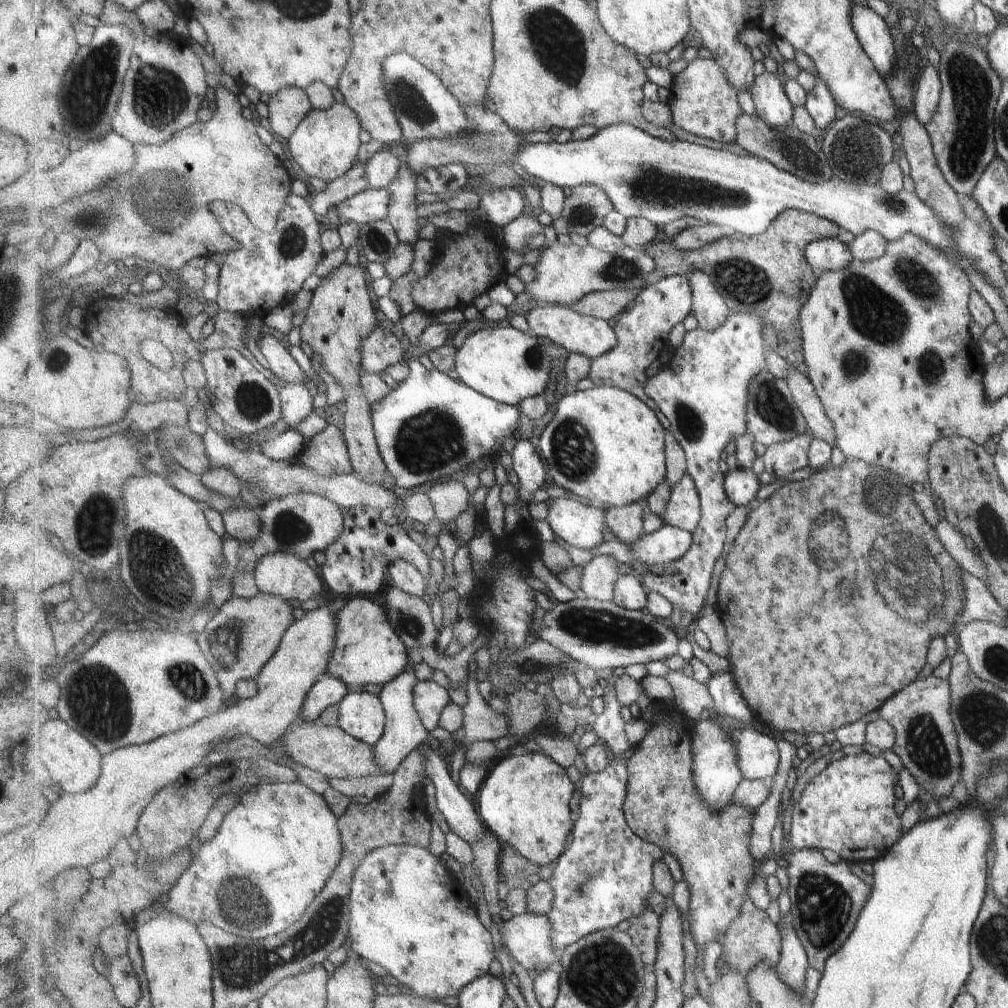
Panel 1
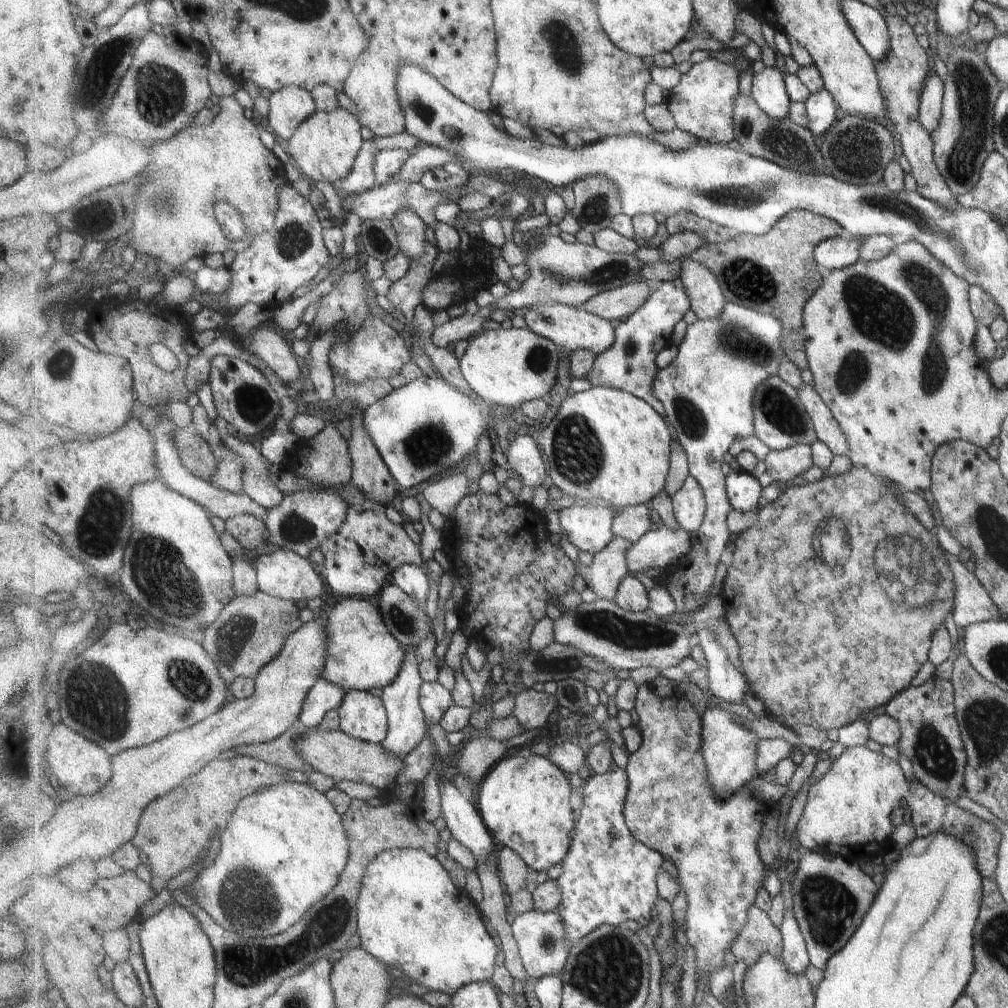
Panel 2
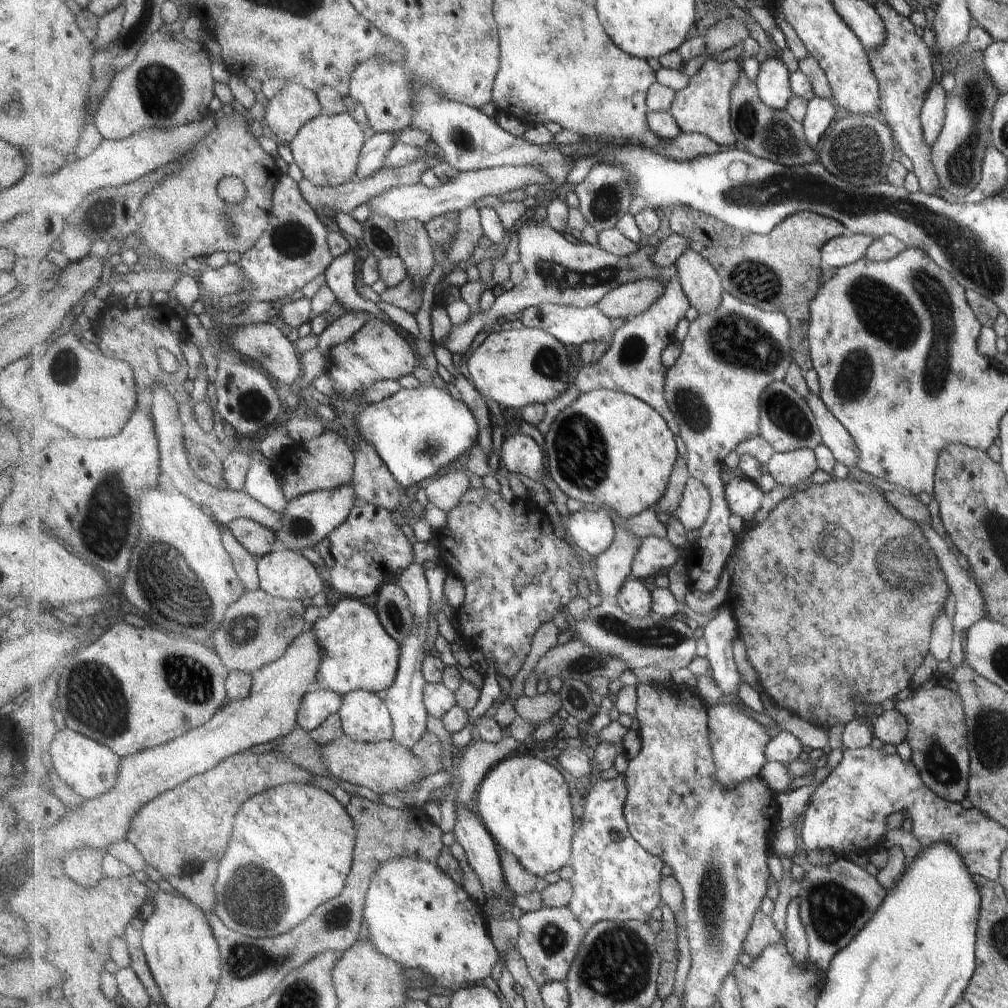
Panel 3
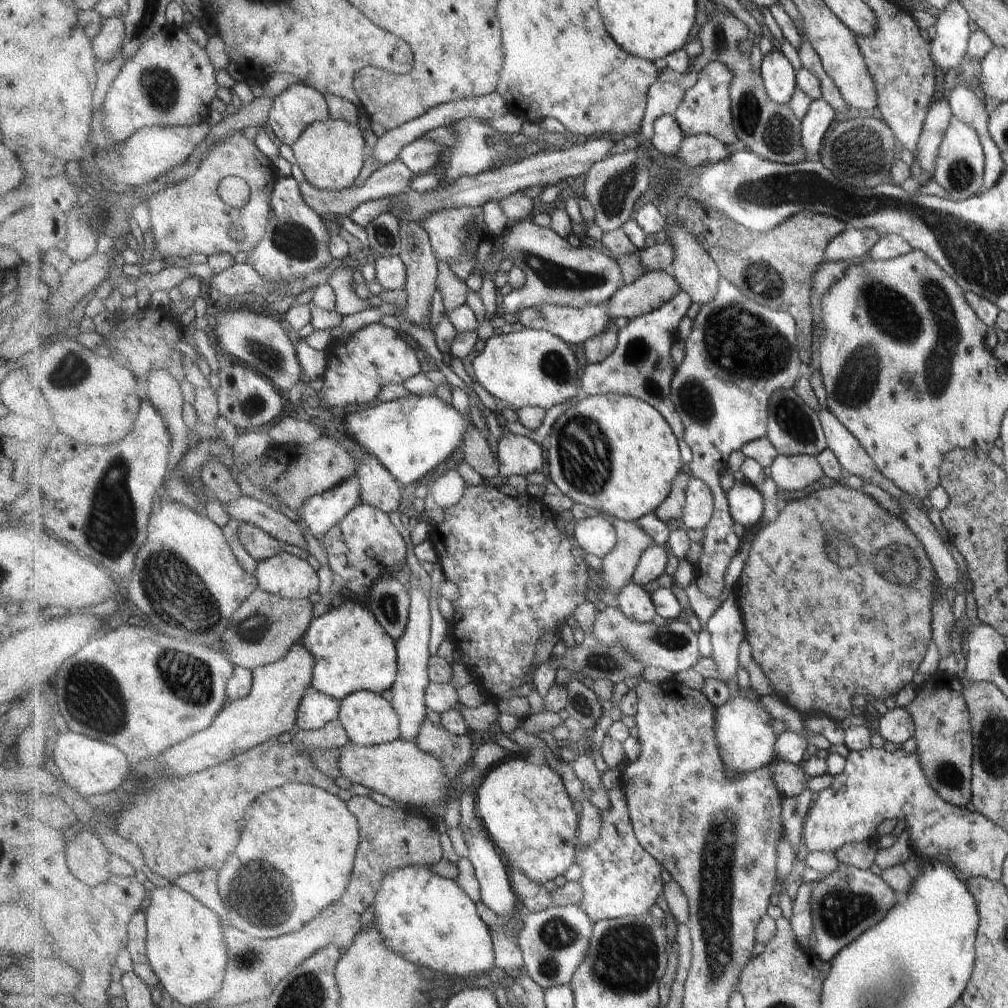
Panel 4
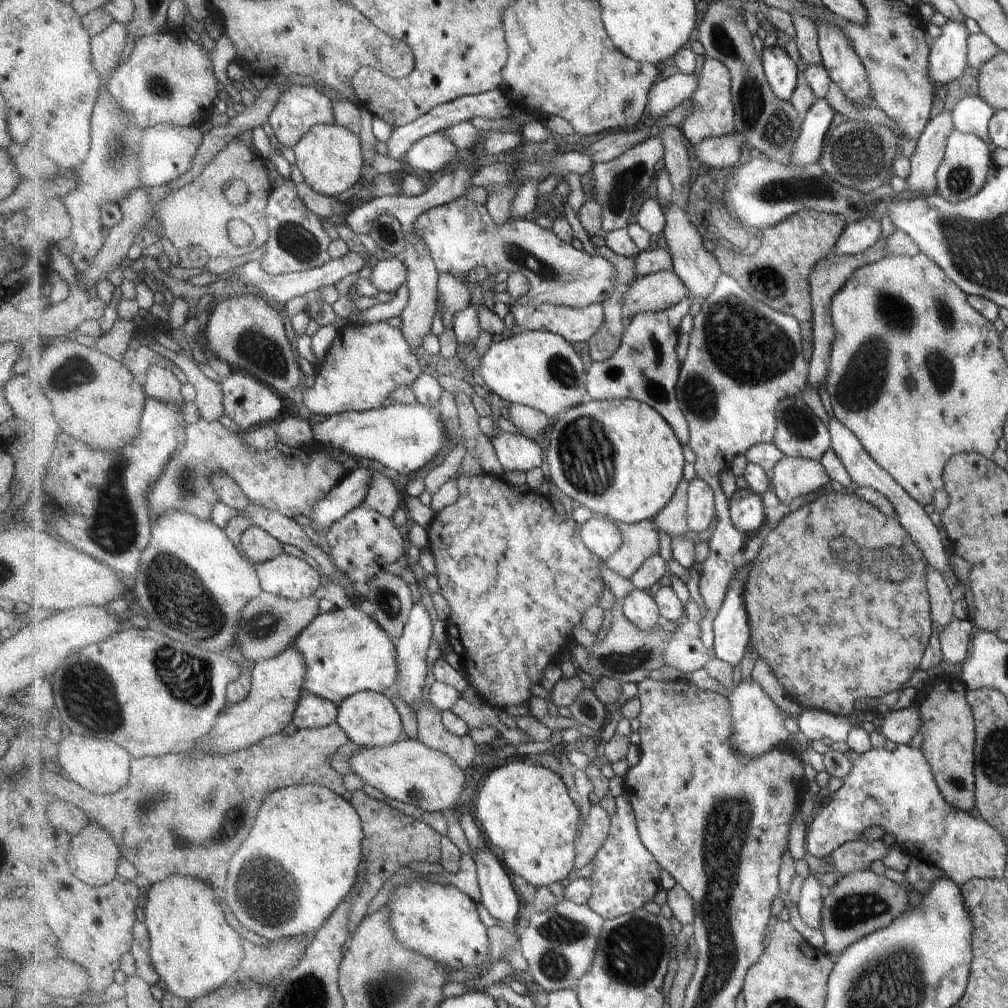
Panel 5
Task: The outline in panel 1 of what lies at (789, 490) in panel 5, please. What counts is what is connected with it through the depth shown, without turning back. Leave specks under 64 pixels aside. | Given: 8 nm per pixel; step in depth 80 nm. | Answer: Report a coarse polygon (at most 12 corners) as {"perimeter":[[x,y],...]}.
{"perimeter":[[809,430],[768,447],[765,470],[786,479],[810,466]]}

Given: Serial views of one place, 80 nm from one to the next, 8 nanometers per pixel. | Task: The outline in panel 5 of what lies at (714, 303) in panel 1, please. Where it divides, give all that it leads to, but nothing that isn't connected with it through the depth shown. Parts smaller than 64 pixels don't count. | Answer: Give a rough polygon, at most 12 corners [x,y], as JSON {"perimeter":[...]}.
{"perimeter":[[682,202],[664,208],[674,271],[692,294],[715,290],[723,269]]}

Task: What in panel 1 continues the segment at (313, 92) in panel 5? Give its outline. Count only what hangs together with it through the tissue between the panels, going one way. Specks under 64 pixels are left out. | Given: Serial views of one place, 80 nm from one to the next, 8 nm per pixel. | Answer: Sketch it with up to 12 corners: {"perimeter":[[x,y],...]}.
{"perimeter":[[305,89],[269,98],[269,122],[288,139],[315,109]]}

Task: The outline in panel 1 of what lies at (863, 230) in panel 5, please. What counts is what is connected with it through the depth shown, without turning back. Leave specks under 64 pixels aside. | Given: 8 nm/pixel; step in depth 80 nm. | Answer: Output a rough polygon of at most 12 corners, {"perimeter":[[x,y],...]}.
{"perimeter":[[831,238],[805,251],[817,274],[853,260],[845,243]]}

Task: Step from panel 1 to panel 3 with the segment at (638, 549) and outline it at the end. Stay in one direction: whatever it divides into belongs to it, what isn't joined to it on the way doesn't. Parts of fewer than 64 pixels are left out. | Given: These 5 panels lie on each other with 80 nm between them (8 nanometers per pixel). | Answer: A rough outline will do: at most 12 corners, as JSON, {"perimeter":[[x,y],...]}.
{"perimeter":[[668,538],[643,540],[632,566],[637,580],[671,568],[688,549]]}

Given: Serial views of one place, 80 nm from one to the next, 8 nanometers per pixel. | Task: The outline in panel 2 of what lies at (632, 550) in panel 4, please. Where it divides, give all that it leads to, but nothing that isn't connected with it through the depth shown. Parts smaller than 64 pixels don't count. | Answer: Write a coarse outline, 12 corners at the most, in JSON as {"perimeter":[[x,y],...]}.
{"perimeter":[[615,536],[594,555],[590,589],[599,599],[617,596],[630,574],[633,543]]}

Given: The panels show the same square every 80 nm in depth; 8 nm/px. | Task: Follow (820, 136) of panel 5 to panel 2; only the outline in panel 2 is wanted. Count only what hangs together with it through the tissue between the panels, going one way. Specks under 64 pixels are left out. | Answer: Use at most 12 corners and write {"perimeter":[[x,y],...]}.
{"perimeter":[[823,88],[805,103],[808,129],[819,138],[833,124],[836,104]]}

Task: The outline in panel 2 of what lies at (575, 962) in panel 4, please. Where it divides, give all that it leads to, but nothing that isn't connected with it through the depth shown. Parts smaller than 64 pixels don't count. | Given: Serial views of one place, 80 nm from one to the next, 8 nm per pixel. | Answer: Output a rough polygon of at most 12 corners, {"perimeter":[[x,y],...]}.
{"perimeter":[[560,910],[516,915],[534,982],[561,977],[573,942]]}

